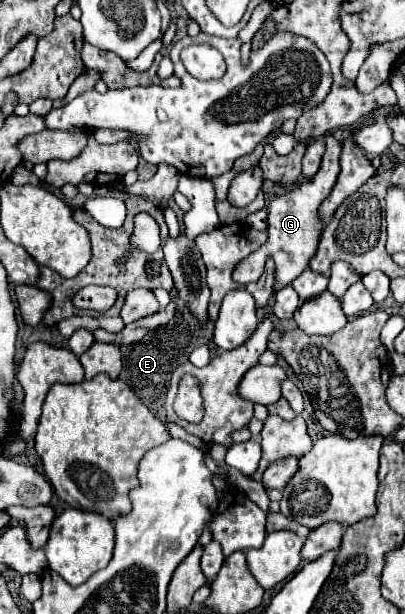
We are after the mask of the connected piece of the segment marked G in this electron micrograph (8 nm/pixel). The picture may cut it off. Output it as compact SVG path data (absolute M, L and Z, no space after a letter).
M327 136L325 142L327 142L327 150L325 150L325 158L321 162L319 172L311 180L301 182L301 184L293 186L289 192L285 192L281 196L273 196L269 200L269 214L267 214L267 222L269 222L267 236L269 236L269 240L265 242L265 246L269 248L269 254L273 256L275 266L277 266L273 292L291 284L309 266L309 260L317 252L321 230L323 230L323 220L319 216L319 206L331 194L331 190L337 182L339 154L341 154L341 142L339 140L335 140L333 136Z

